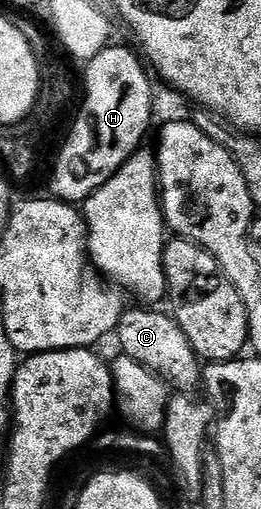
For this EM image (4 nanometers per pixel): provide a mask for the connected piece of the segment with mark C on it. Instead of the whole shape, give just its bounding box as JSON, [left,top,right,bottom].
[115,308,203,391]

